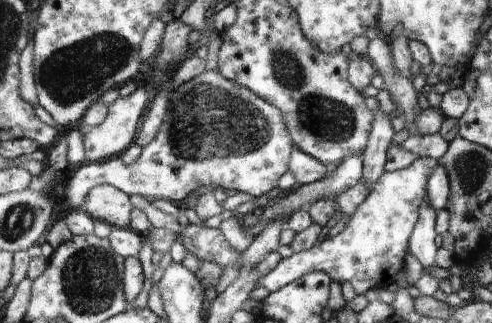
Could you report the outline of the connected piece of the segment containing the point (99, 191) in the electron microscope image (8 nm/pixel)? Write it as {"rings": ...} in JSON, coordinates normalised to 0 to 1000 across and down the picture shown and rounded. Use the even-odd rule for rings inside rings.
{"rings":[[[197,573],[177,607],[169,650],[197,684],[211,684],[240,706],[262,703],[270,653],[264,607],[228,573]]]}

